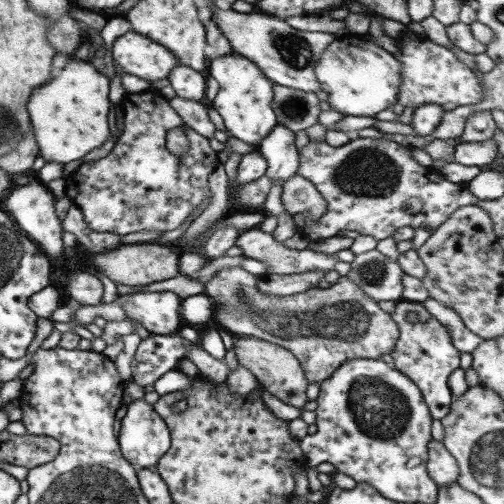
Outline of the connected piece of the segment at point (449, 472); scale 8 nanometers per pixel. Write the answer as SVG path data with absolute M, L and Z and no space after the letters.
M430 439L428 443L427 469L430 478L439 486L448 486L456 483L459 475L459 466L443 442Z

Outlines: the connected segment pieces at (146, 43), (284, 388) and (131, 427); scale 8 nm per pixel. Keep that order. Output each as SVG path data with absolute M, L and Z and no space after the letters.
M132 30L115 40L112 60L122 72L137 76L148 83L167 78L178 65L178 58L164 46Z
M234 334L234 338L236 338L234 344L239 364L244 365L244 368L248 368L254 374L259 385L279 398L284 404L303 408L309 400L306 397L309 380L294 353L281 346L276 346L266 339L252 338L251 335L236 336Z
M135 399L127 406L117 437L124 458L136 468L154 469L154 466L171 447L170 429L154 407L143 399Z

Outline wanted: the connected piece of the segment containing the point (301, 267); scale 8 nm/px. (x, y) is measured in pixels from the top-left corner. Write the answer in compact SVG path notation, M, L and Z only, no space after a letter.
M259 226L251 229L242 230L235 242L236 246L242 250L242 255L254 260L260 260L270 266L270 274L279 275L293 275L305 272L312 272L314 270L334 270L337 263L337 257L327 255L326 253L315 251L312 249L287 249L281 242L278 242L272 233L262 231Z

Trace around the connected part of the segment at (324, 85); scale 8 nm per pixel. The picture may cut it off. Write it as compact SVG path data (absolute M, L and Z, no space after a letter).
M347 33L342 38L335 38L320 55L314 74L320 89L327 92L332 110L344 116L376 117L398 101L400 62L393 54L364 36Z

